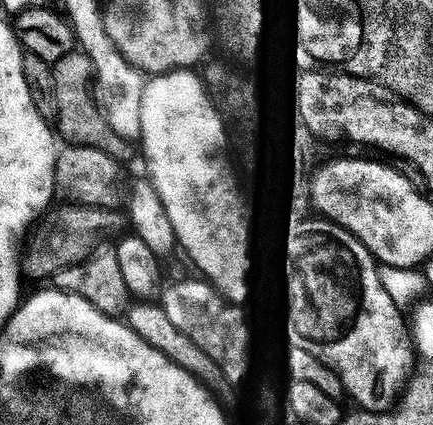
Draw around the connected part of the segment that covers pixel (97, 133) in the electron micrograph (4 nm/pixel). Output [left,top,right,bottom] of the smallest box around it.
[35,54,117,152]

